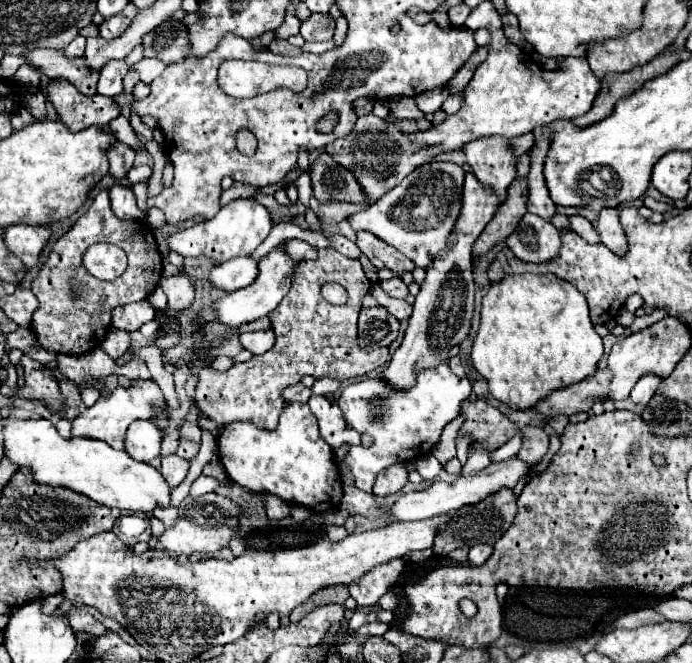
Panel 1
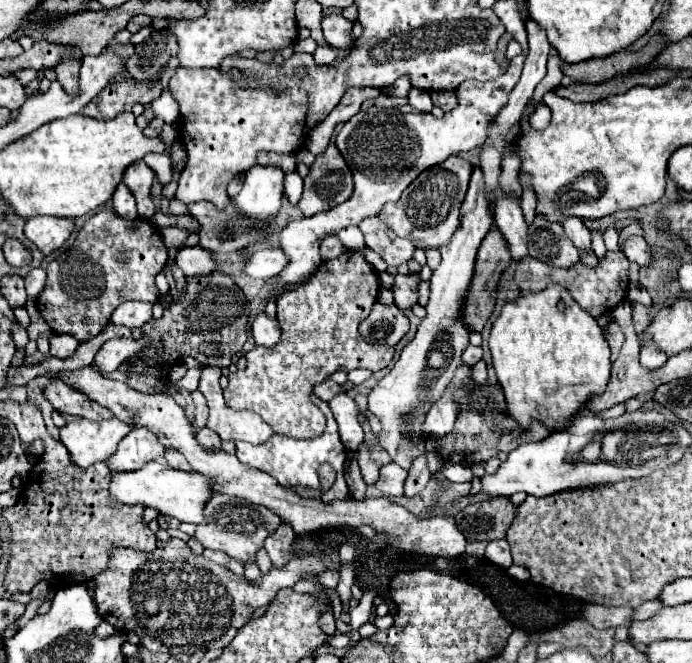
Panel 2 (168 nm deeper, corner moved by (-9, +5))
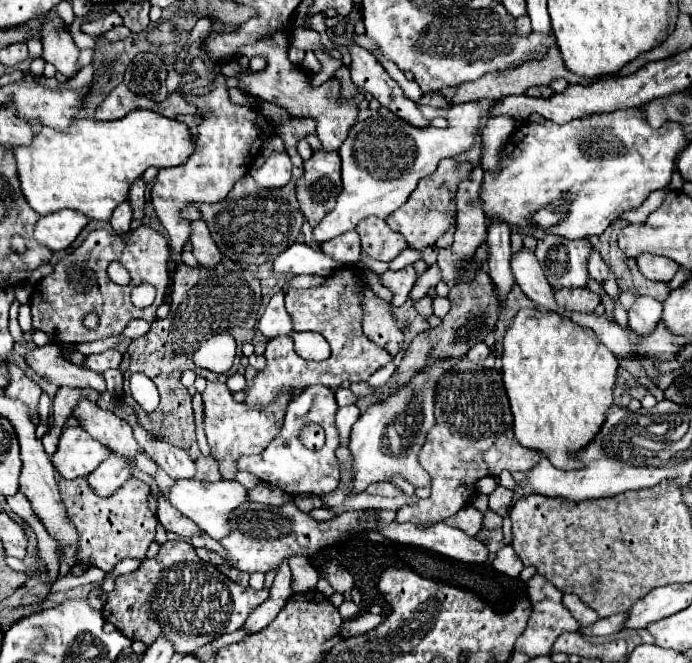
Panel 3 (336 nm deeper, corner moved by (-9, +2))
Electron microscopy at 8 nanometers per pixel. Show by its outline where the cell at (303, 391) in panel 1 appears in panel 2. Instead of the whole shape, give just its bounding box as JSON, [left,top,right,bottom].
[312,380,340,402]

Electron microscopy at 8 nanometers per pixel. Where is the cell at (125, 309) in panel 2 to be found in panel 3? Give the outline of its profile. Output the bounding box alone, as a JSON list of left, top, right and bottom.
[122,319,150,339]

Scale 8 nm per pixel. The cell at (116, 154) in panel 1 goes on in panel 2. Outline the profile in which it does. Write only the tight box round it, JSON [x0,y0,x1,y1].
[122,160,154,220]

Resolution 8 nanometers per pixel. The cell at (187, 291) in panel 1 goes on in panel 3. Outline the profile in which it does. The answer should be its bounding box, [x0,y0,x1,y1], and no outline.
[190,221,222,267]

